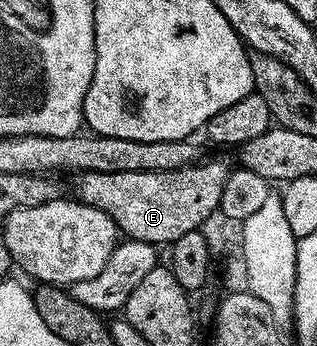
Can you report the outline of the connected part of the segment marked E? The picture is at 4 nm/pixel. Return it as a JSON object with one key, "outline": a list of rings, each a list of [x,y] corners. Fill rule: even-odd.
{"outline":[[[210,159],[182,167],[178,171],[137,171],[136,173],[96,173],[73,176],[77,202],[100,209],[112,217],[127,240],[169,245],[184,233],[199,230],[210,214],[219,210],[221,193],[232,167],[222,159]]]}

